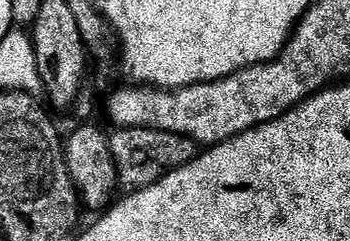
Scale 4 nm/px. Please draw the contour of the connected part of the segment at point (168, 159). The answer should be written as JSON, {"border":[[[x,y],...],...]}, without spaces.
{"border":[[[115,128],[113,132],[109,134],[109,139],[112,159],[116,163],[118,189],[127,194],[138,193],[141,189],[152,187],[172,171],[192,163],[200,152],[200,146],[191,137],[182,137],[179,133],[159,129],[120,128]]]}

